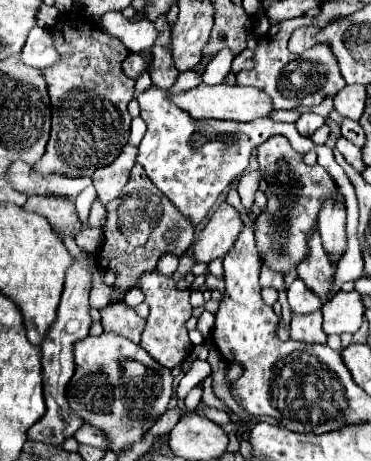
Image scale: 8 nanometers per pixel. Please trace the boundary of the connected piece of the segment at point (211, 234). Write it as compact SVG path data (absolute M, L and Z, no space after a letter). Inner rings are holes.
M224 202L202 230L194 246L194 258L206 264L214 258L222 258L236 242L238 234L242 232L242 226L242 214L234 206Z

